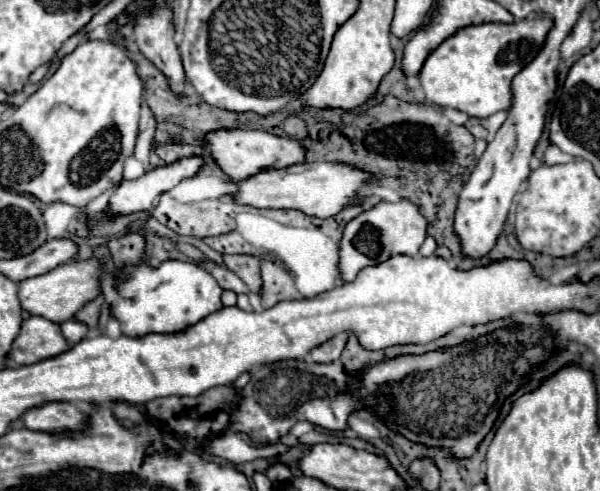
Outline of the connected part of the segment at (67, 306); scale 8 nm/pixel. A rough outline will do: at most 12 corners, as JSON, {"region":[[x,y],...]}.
{"region":[[97,258],[19,284],[23,310],[61,324],[103,292]]}

